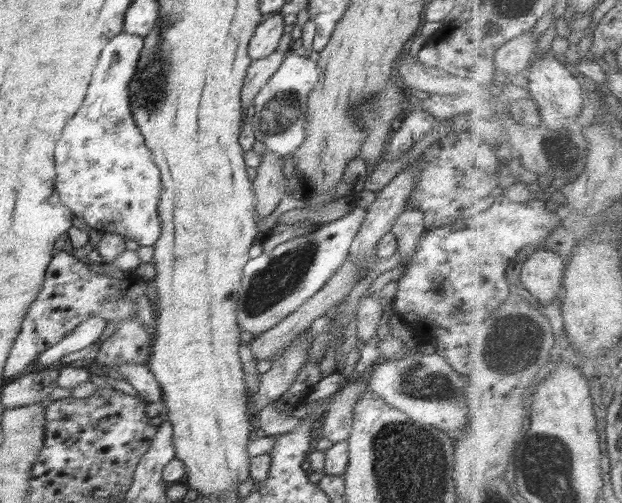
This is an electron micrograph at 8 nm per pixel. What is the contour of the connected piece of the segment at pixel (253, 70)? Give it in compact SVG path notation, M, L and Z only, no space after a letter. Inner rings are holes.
M276 51L267 58L253 61L249 69L247 69L241 93L242 114L241 122L239 122L240 131L243 130L243 126L247 120L247 109L249 106L253 106L255 96L259 94L259 91L265 86L265 83L273 77L273 74L279 70L285 55L283 52Z

